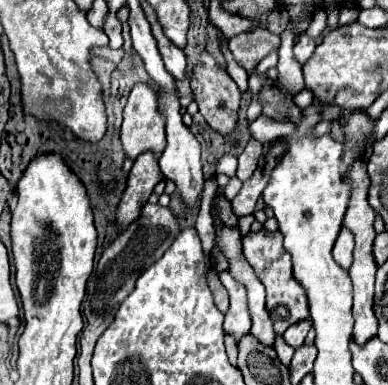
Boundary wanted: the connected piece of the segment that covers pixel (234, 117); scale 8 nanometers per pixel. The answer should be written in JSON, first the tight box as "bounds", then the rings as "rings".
{"bounds":[192,54,240,136],"rings":[[[204,54],[200,64],[194,68],[192,74],[192,90],[194,90],[194,100],[200,108],[200,114],[206,118],[208,126],[212,130],[216,130],[222,136],[230,136],[236,130],[238,124],[238,106],[240,106],[240,90],[236,86],[236,82],[228,76],[228,72],[224,72],[216,60],[210,54]]]}

